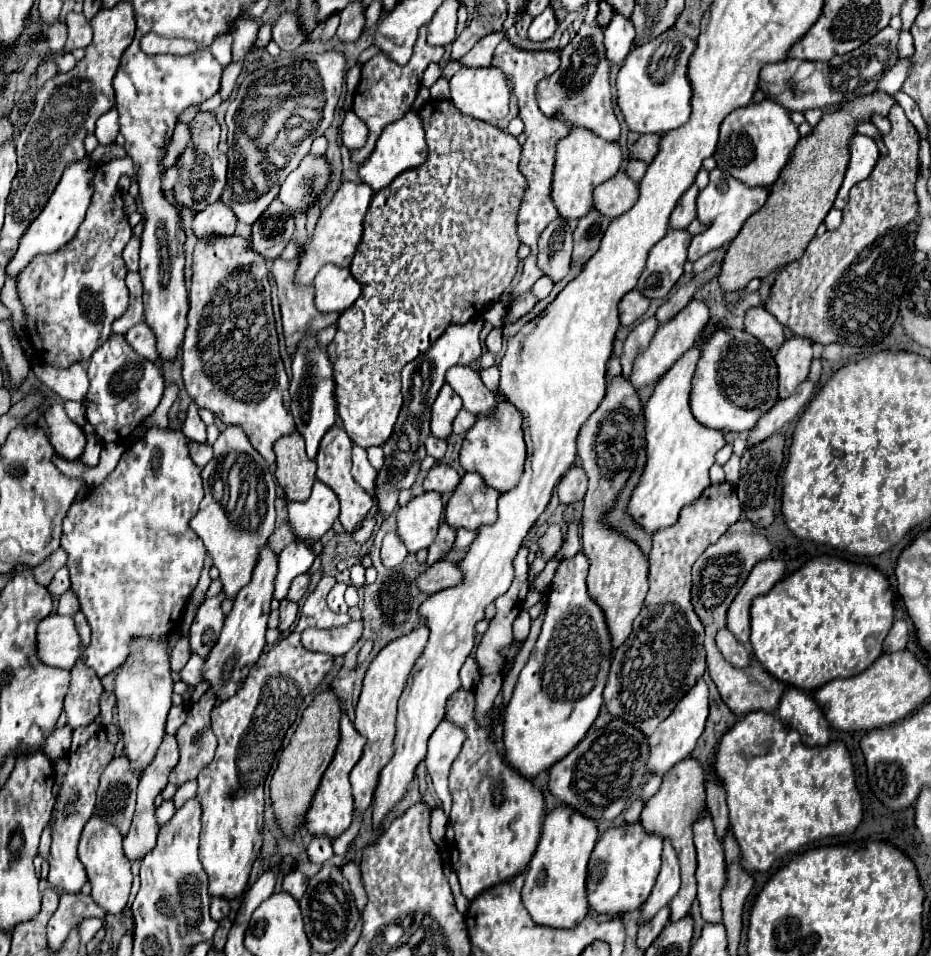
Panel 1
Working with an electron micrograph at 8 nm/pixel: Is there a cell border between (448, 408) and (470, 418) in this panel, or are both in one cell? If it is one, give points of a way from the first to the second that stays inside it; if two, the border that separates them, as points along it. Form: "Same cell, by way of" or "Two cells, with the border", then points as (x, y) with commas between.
Two cells, with the border (453, 434), (454, 419), (458, 416), (458, 413), (463, 408)

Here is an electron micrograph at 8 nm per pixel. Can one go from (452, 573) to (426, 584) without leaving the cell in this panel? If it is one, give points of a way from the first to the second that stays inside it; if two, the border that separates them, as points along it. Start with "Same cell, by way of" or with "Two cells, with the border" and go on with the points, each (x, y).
Same cell, by way of (437, 577)

